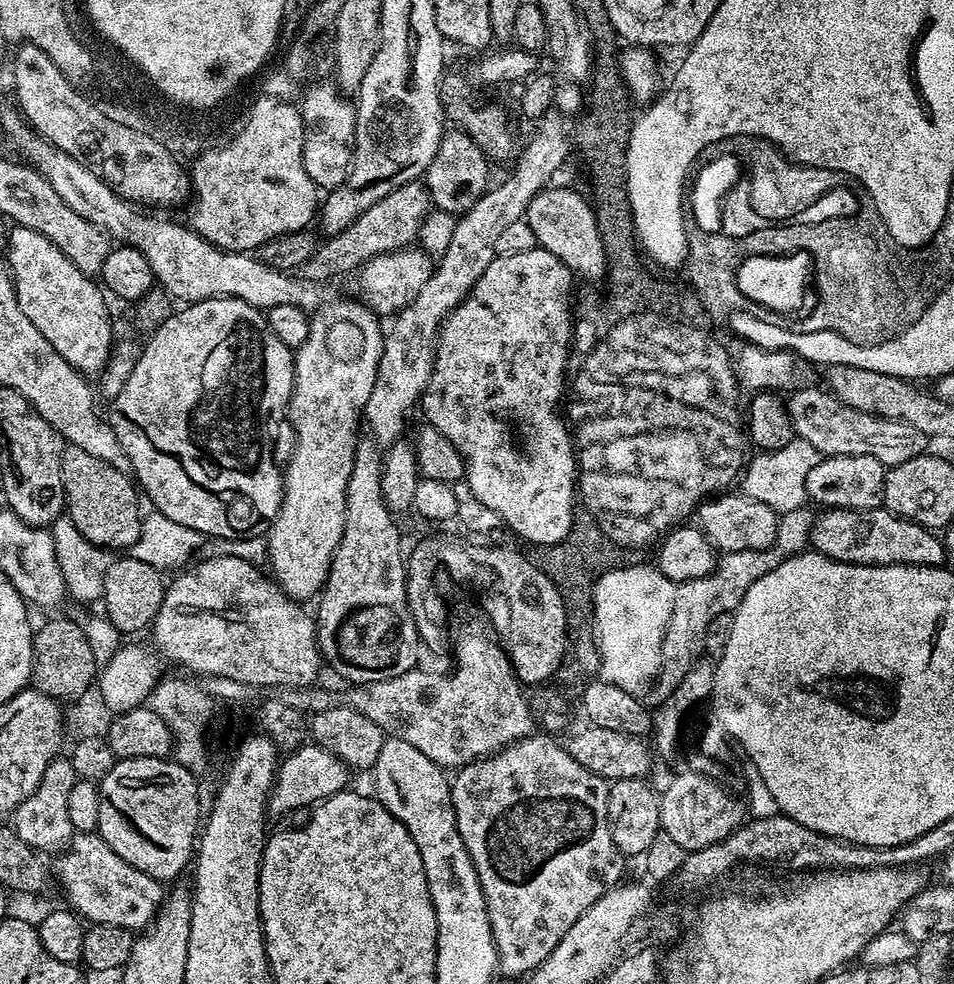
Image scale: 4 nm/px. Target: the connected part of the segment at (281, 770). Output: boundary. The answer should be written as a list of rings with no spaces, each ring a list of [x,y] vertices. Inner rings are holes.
[[[306,742],[279,761],[267,811],[271,815],[273,812],[276,816],[284,816],[287,812],[298,811],[299,808],[311,809],[321,800],[328,800],[334,794],[345,791],[349,787],[348,776],[350,769],[334,754],[330,754],[330,750],[315,742]]]

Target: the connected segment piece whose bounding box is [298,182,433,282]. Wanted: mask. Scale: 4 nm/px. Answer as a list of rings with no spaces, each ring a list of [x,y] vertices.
[[[423,183],[400,184],[393,192],[386,194],[386,198],[374,202],[374,206],[370,206],[370,210],[366,210],[354,223],[346,226],[346,230],[327,237],[317,247],[316,253],[298,269],[299,278],[325,282],[324,280],[332,280],[335,276],[344,276],[347,272],[355,273],[376,256],[415,245],[422,222],[428,217],[432,207],[432,199]]]

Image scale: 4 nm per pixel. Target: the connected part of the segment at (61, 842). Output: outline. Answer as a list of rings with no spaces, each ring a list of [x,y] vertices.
[[[57,758],[50,761],[46,766],[46,774],[42,774],[42,782],[38,782],[34,794],[23,800],[10,817],[11,827],[15,828],[22,842],[26,842],[41,854],[49,854],[48,852],[52,851],[55,853],[68,847],[68,841],[74,835],[69,813],[70,792],[77,779],[71,759]]]

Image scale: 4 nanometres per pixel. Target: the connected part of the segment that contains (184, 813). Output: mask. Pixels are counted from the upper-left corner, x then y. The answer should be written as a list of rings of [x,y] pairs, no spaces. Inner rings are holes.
[[[134,757],[117,759],[116,765],[99,781],[100,823],[98,835],[130,866],[150,874],[150,878],[161,882],[172,880],[184,867],[189,867],[194,856],[194,845],[198,840],[198,825],[202,820],[200,796],[196,793],[197,777],[177,764],[175,759],[158,757]]]

